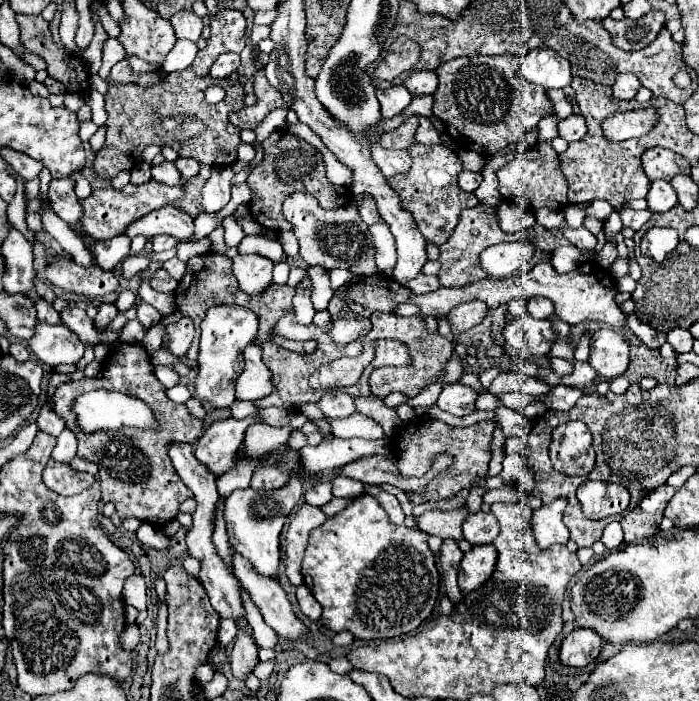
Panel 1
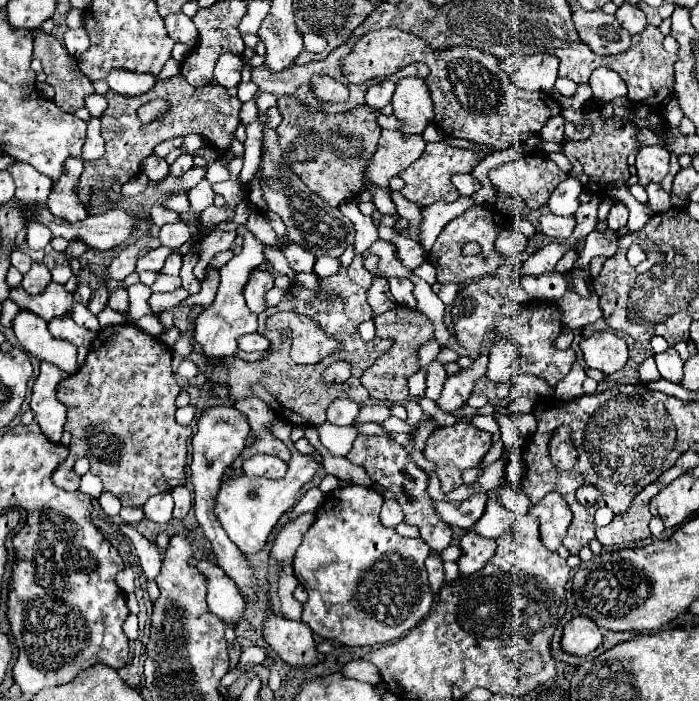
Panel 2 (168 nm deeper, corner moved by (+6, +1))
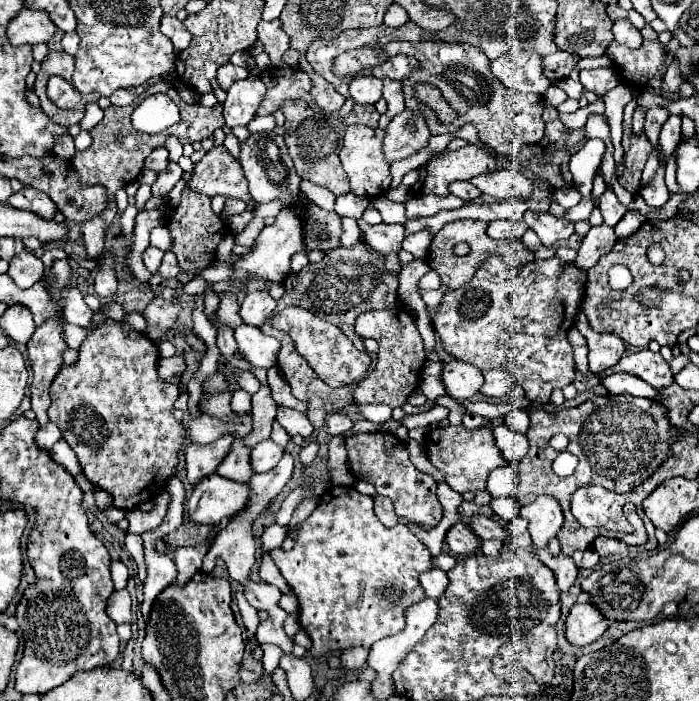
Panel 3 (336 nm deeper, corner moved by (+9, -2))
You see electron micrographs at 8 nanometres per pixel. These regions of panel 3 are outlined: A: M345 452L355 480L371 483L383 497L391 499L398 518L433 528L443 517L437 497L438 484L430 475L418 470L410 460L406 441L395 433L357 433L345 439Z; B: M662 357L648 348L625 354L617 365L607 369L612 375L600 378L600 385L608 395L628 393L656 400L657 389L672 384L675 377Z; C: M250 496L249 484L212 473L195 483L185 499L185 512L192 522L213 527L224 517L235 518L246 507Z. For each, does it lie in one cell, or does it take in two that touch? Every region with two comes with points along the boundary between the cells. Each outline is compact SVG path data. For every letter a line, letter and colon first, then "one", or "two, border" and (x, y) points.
A: one
B: two, border (612, 374), (618, 372), (633, 374), (656, 389)
C: one

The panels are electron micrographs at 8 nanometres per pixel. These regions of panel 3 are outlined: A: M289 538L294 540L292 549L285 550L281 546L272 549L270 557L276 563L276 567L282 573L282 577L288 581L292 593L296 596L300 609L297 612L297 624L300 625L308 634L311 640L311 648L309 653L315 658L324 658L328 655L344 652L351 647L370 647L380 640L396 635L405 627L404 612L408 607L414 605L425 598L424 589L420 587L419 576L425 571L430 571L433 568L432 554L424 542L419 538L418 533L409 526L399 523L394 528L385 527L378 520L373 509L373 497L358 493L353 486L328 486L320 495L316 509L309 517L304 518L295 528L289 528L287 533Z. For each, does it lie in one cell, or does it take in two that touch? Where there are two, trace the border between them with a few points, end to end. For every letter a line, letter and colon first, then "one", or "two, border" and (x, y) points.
A: one

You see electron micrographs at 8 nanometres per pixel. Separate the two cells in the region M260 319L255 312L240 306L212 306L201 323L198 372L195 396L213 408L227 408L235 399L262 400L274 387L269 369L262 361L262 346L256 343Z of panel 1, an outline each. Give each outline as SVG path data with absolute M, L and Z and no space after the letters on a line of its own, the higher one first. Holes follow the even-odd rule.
M212 306L201 323L198 372L194 385L195 396L201 402L208 402L213 408L227 408L236 399L237 376L244 366L243 351L256 340L260 319L255 312L240 306Z
M256 341L249 343L243 351L244 366L237 376L235 385L236 399L239 401L262 400L269 396L274 387L269 369L262 361L262 346Z

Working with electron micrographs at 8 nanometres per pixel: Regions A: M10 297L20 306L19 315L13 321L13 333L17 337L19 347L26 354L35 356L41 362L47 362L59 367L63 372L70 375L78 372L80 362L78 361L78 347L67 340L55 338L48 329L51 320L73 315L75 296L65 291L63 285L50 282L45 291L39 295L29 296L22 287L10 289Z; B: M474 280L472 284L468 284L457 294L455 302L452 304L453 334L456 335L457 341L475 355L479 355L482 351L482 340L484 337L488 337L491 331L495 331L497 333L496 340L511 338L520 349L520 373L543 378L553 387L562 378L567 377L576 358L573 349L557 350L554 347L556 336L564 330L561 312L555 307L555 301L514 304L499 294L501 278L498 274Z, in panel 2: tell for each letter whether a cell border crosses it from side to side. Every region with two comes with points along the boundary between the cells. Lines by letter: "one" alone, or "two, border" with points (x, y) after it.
A: two, border (20, 309), (28, 309), (48, 322)
B: one

